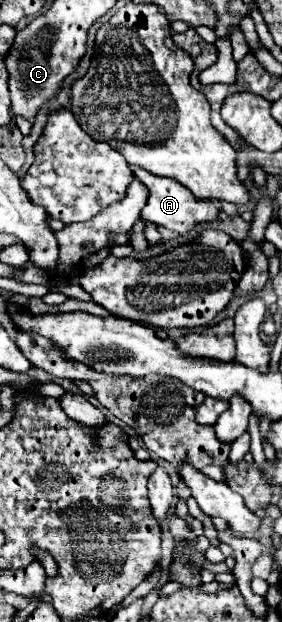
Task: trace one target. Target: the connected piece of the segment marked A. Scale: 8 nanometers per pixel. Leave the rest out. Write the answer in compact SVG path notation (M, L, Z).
M133 168L133 174L149 188L149 200L147 200L147 206L143 208L143 212L141 212L143 220L155 222L157 226L163 226L163 228L167 228L167 230L171 230L179 236L189 234L191 228L195 228L197 224L219 220L219 208L215 206L215 202L199 200L199 198L191 196L191 192L187 192L187 188L183 188L177 180L151 176L151 172L147 172L143 168Z

